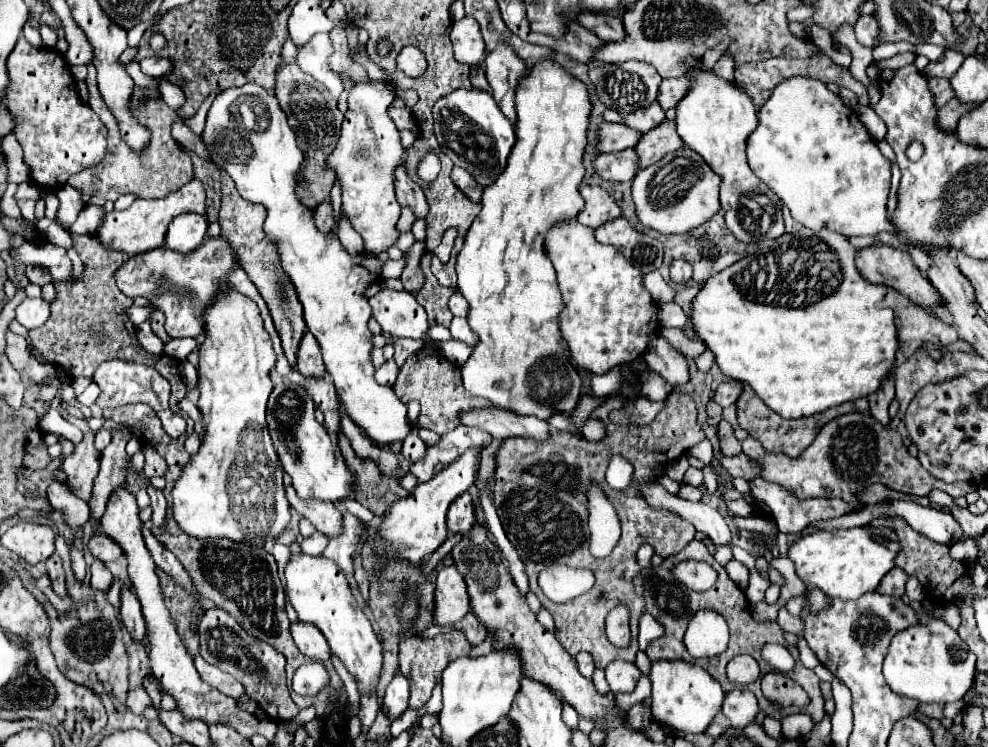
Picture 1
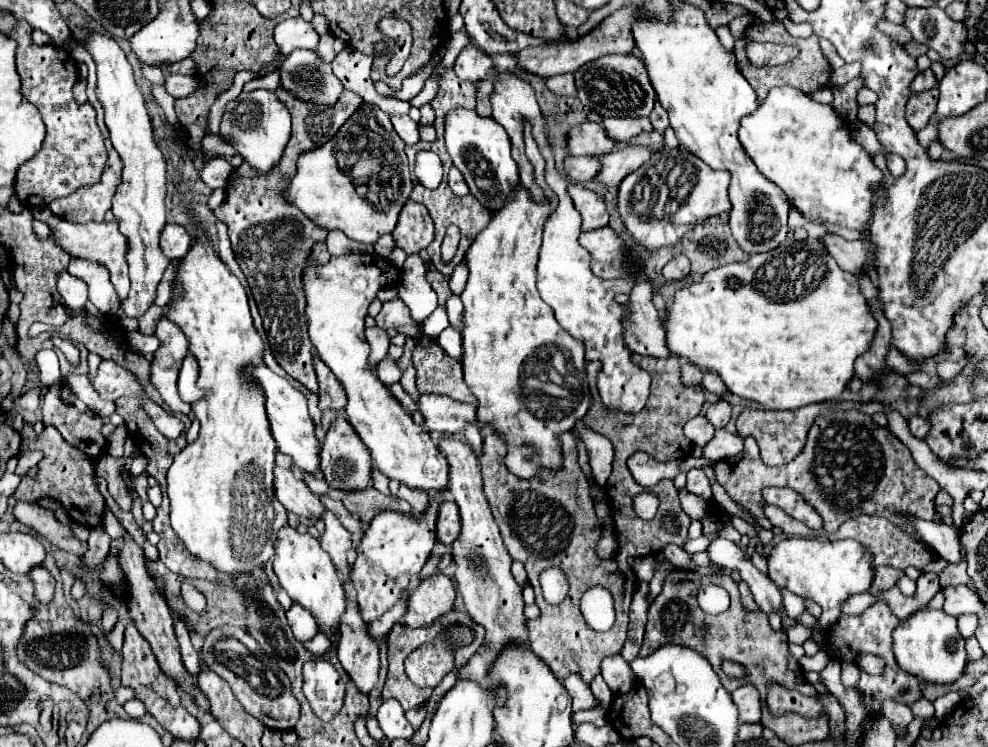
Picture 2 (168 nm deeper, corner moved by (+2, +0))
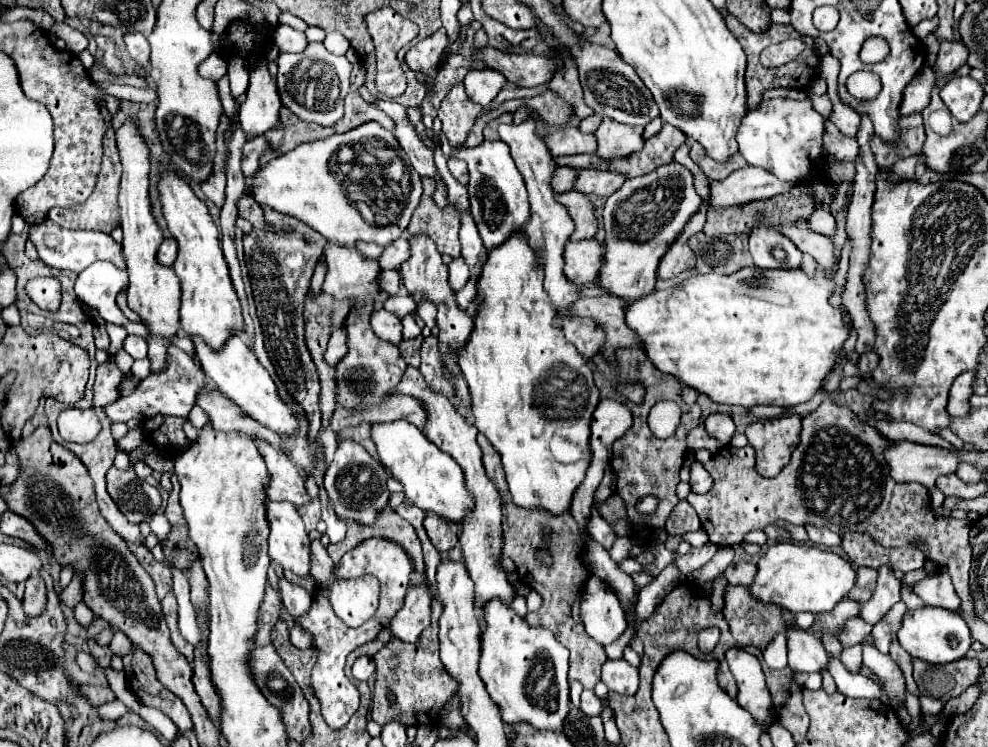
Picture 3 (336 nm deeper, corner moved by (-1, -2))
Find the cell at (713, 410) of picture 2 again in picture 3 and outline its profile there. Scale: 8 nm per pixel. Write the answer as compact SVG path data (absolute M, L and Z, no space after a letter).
M713 413L705 419L705 429L721 445L727 445L735 433L735 423L727 413Z

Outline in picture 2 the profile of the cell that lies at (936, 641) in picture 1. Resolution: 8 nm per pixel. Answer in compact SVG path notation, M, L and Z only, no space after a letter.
M936 609L916 611L912 617L900 621L900 625L892 633L892 653L904 673L920 679L922 683L936 685L954 685L964 675L968 663L964 651L964 637L958 633L956 617Z

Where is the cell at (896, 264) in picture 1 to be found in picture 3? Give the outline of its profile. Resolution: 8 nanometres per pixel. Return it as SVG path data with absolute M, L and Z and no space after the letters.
M783 225L779 227L779 233L791 239L801 253L809 253L819 263L819 267L833 267L833 241L829 237L797 225Z

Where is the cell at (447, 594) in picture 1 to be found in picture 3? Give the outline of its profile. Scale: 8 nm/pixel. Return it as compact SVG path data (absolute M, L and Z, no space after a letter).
M423 585L409 587L403 607L391 619L389 625L391 635L395 635L405 643L413 643L419 637L419 633L427 629L431 623L431 599L433 599L433 587Z

